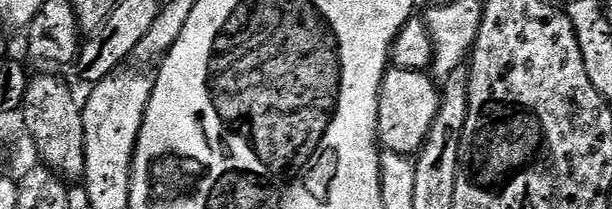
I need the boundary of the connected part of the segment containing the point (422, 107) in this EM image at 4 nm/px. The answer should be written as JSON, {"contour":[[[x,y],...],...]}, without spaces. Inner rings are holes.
{"contour":[[[395,66],[389,67],[380,87],[378,108],[378,140],[383,151],[407,157],[419,153],[426,142],[426,134],[430,134],[430,126],[434,126],[434,118],[440,109],[441,95],[437,81],[427,71],[415,72]]]}

